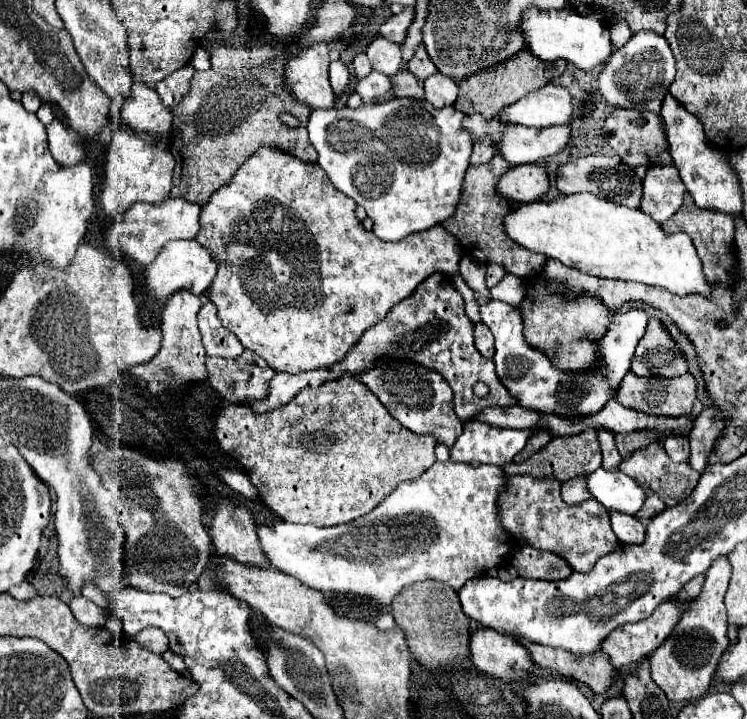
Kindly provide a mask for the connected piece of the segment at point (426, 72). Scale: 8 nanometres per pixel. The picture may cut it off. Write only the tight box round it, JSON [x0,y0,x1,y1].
[408,44,438,80]

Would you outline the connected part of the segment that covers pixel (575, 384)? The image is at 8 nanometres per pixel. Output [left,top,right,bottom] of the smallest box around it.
[480,298,650,416]

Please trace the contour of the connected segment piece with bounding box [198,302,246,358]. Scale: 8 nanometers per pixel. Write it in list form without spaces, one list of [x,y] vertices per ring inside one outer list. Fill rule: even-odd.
[[[212,302],[204,304],[198,312],[198,328],[202,332],[202,342],[208,342],[208,352],[218,352],[218,356],[224,358],[236,358],[246,348],[236,340],[228,328],[224,328],[218,320],[216,306]]]

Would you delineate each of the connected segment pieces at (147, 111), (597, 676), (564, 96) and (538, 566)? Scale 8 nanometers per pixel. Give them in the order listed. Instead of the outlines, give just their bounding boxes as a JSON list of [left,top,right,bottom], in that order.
[[122,82,172,134],[522,640,618,694],[502,84,574,128],[512,548,572,580]]

